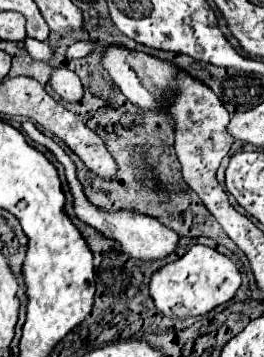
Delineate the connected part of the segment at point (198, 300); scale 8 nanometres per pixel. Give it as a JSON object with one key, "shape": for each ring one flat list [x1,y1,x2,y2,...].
{"shape":[[196,244,180,260,164,266,152,276,150,296,164,316,176,318,180,314,180,318,192,318,206,314,216,306,232,300,240,284,242,284,240,270,228,256,216,252,214,248]]}

